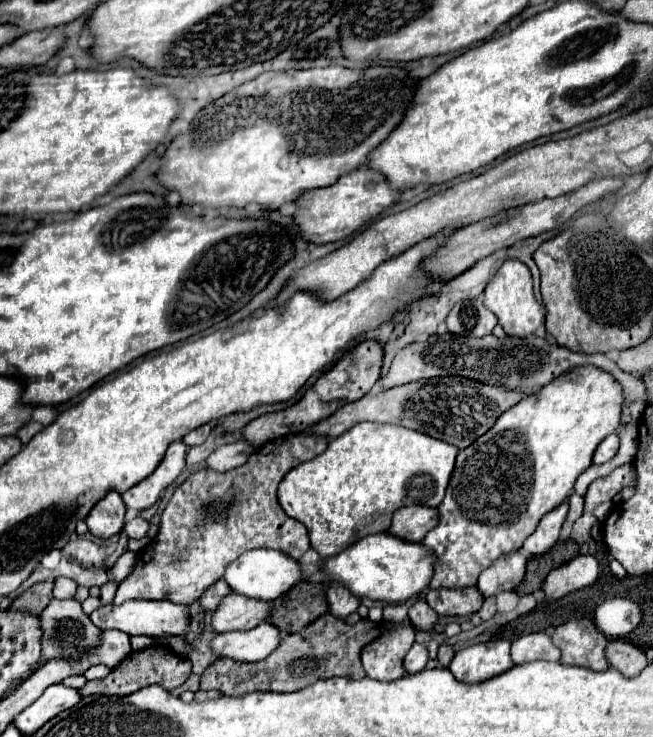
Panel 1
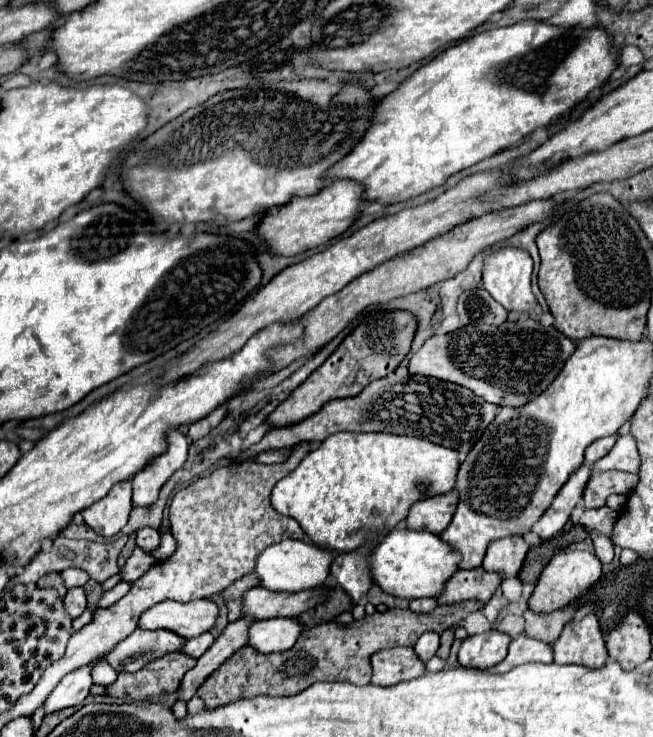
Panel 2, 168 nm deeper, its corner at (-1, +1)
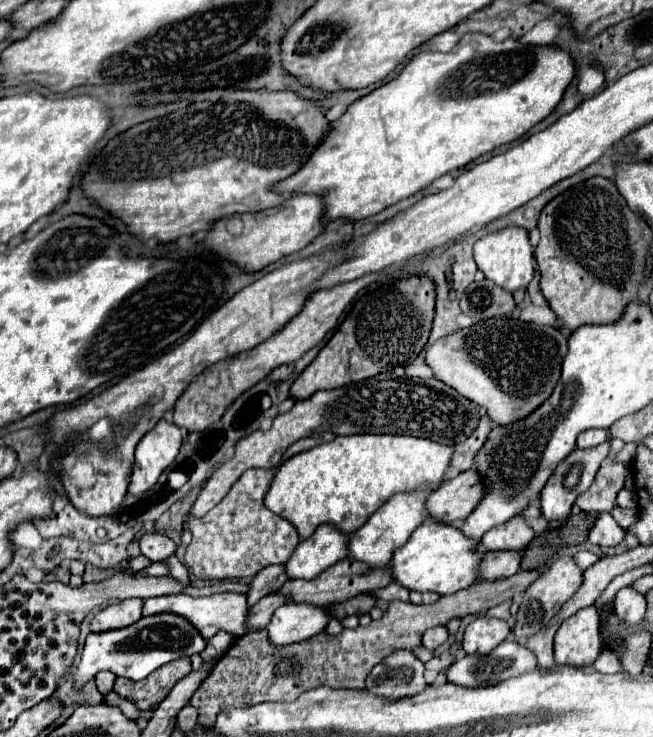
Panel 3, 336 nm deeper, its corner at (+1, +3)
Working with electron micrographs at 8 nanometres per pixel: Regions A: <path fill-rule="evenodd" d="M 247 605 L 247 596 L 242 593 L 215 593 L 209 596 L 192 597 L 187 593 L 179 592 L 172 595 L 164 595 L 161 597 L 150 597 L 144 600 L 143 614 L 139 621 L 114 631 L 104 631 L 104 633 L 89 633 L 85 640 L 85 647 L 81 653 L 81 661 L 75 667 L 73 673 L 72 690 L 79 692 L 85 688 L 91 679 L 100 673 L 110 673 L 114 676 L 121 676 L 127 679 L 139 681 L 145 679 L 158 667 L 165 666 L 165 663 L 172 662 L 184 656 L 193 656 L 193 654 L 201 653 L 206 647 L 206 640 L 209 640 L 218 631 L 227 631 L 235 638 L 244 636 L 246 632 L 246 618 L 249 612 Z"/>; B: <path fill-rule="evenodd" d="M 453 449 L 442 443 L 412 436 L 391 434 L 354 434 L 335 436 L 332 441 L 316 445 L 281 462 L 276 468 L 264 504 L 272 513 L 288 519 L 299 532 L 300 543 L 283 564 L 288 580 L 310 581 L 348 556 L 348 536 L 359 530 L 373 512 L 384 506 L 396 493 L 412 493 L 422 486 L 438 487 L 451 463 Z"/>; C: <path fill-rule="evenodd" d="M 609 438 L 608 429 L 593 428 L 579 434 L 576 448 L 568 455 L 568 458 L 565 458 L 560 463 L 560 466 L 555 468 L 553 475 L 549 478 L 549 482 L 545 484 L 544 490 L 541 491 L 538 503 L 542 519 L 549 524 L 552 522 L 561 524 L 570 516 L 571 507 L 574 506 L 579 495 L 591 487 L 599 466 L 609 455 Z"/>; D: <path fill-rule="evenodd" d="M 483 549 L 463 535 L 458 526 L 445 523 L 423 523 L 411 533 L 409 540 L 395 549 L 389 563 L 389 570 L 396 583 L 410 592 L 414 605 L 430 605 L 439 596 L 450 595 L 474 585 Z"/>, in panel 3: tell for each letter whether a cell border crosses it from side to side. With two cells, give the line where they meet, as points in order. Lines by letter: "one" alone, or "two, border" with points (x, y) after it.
A: two, border (142, 616), (161, 612), (176, 613), (182, 616), (206, 639)
B: two, border (348, 535), (338, 530), (332, 524), (321, 524), (309, 536), (300, 540)
C: two, border (608, 438), (596, 446), (576, 448)
D: two, border (410, 592), (412, 590), (431, 591), (440, 595)

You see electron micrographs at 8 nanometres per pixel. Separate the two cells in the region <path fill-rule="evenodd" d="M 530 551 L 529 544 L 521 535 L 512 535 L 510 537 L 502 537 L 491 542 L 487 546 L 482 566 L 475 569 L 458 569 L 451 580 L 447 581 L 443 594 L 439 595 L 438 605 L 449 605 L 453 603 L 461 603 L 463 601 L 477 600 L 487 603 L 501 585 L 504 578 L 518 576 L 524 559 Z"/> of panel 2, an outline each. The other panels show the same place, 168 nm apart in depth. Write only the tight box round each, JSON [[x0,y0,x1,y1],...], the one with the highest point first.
[[483,536,529,578],[438,566,504,605]]

